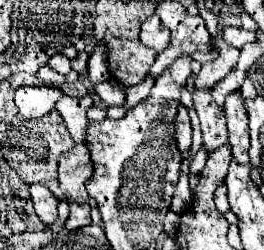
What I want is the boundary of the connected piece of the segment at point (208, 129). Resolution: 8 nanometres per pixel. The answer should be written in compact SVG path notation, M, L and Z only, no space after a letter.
M195 92L193 94L193 108L201 122L203 134L203 148L211 154L219 146L227 142L227 128L225 128L225 112L213 102L209 92Z

